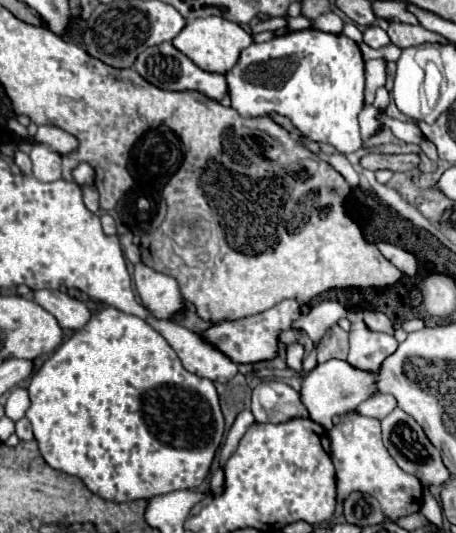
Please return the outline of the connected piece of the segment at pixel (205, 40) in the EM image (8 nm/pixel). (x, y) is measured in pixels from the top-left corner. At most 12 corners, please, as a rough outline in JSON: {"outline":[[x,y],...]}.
{"outline":[[221,16],[197,18],[173,46],[201,70],[227,74],[253,42]]}

